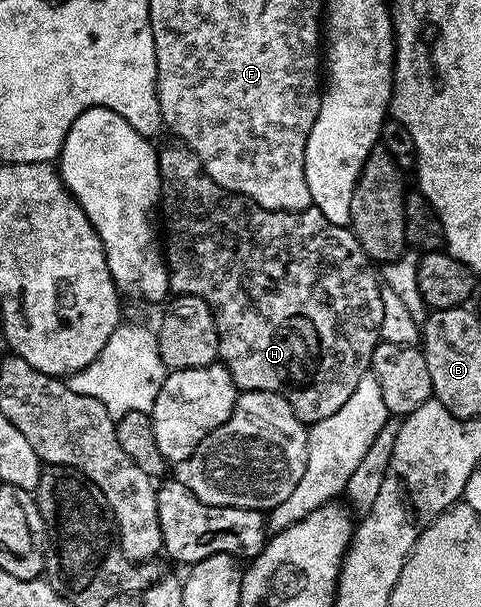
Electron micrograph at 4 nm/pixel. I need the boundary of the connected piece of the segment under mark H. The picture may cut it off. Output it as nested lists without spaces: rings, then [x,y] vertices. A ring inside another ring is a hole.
[[[183,143],[160,146],[157,162],[161,172],[161,204],[163,214],[163,252],[165,264],[169,266],[169,287],[174,294],[190,293],[203,299],[211,307],[215,315],[215,327],[219,331],[219,361],[233,376],[238,390],[254,393],[267,391],[277,393],[295,411],[295,415],[306,426],[314,425],[319,419],[327,419],[327,415],[335,415],[347,399],[351,399],[351,391],[359,387],[359,379],[370,372],[373,364],[373,352],[381,341],[381,324],[383,323],[382,282],[374,262],[363,251],[359,239],[353,234],[352,228],[331,223],[323,211],[316,207],[300,209],[298,213],[288,213],[278,209],[265,209],[250,197],[241,197],[238,193],[228,193],[221,189],[201,168],[201,160]]]

